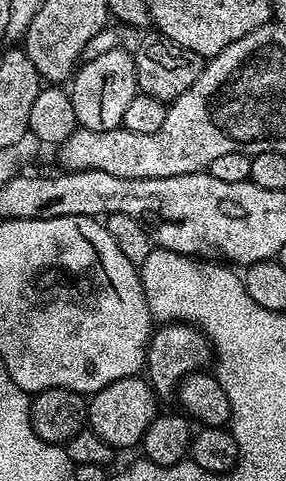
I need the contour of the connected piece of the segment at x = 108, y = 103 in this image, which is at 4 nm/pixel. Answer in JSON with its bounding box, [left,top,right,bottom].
[69,47,135,131]

